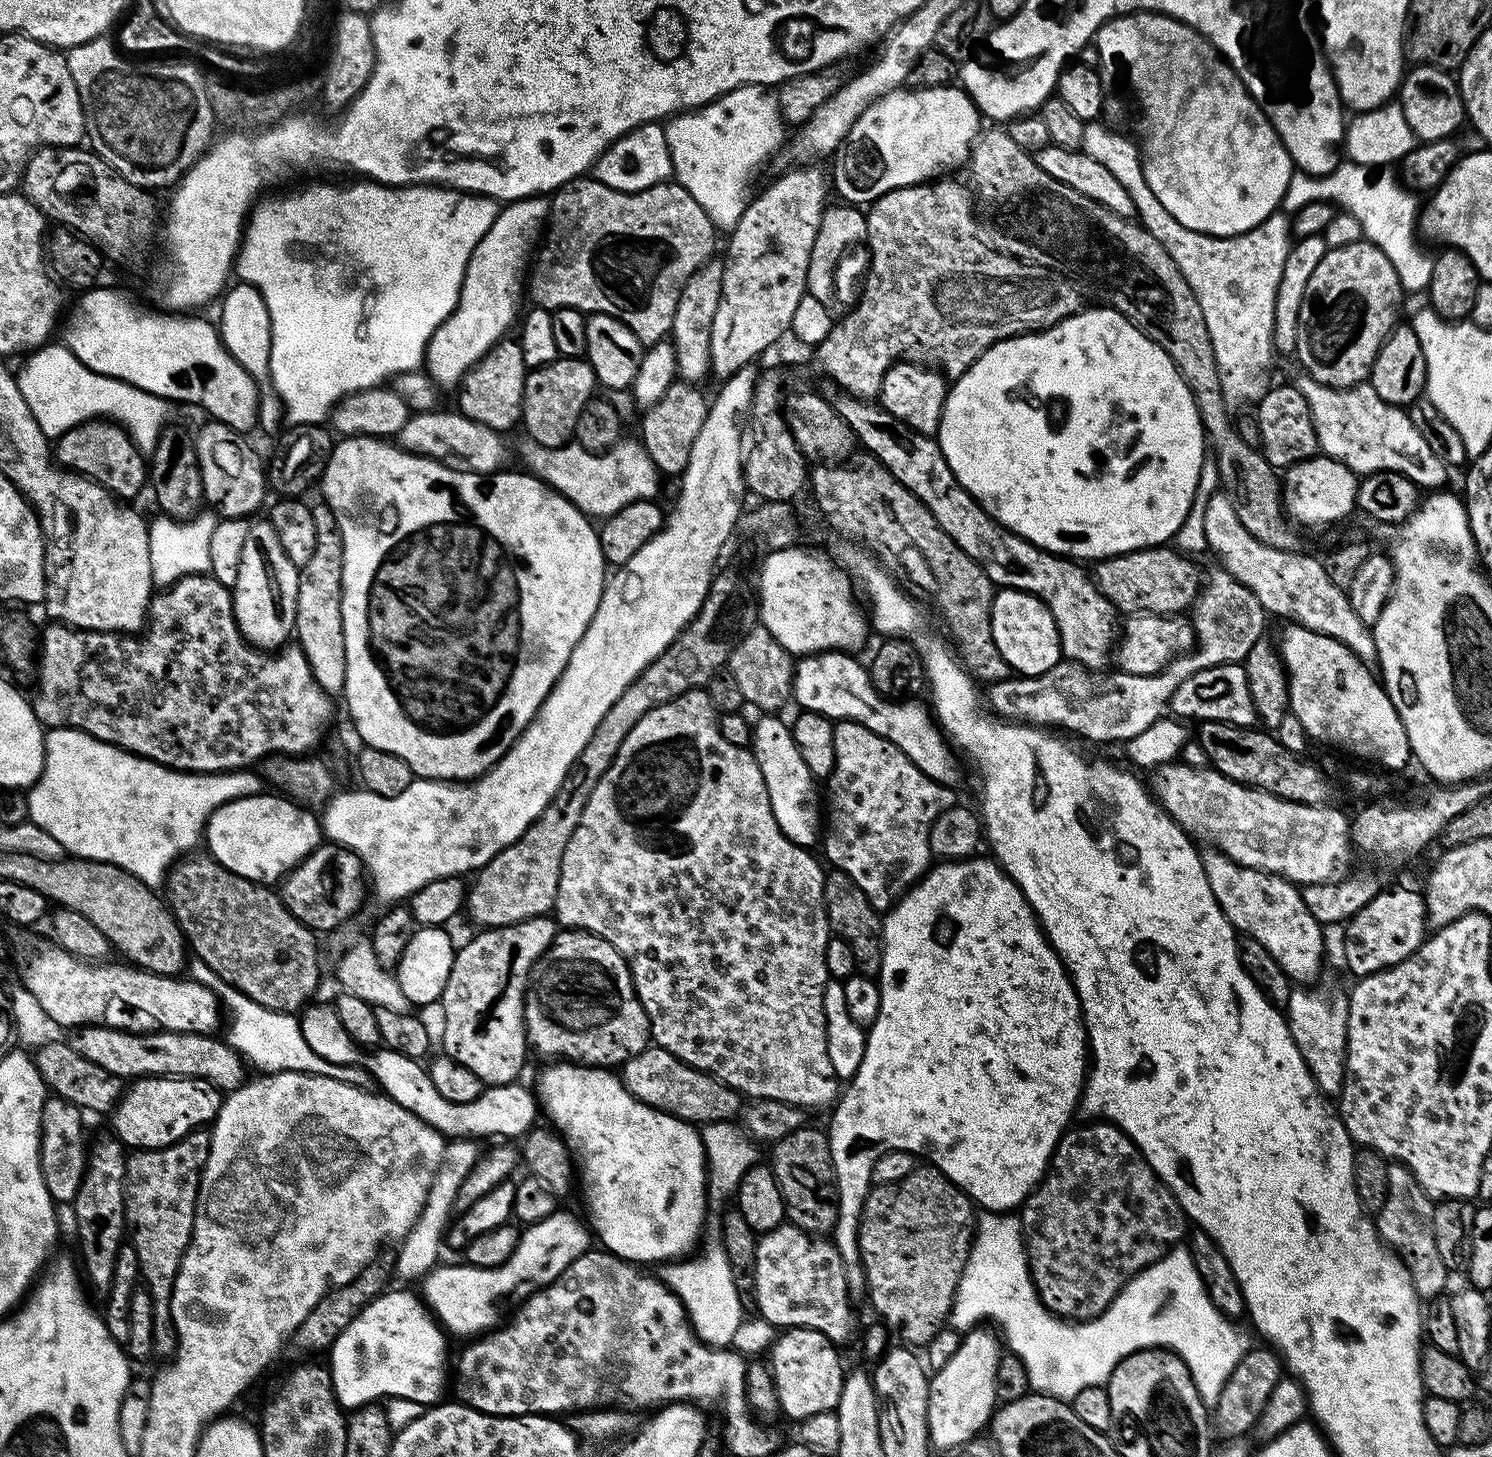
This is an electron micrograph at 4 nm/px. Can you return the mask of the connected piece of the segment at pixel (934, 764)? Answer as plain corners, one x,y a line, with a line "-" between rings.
833,650
831,652
817,652
811,656
797,659
792,674
791,699
797,700
801,704
799,707
805,712
817,712
833,722
853,720
866,726
866,730
874,730
874,734
894,742
898,746
898,750
902,750
902,754
906,754
906,758
910,758
910,762
914,762
914,766
918,766
918,770
926,773
931,780
936,780
945,786
951,785
953,783
951,780
956,776
956,760
952,757
953,749
948,744
949,749
944,745
946,736
938,727
933,713
927,707
924,709
916,700
904,700
899,704
896,701
899,699
885,698
872,685
869,669
865,665
863,668
855,660
856,658
855,655

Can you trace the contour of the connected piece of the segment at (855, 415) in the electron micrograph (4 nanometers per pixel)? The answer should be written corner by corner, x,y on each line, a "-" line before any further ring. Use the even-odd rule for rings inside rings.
840,394
834,400
837,414
850,426
853,437
865,448
871,459
883,464
884,468
894,477
910,494
914,494
928,507
930,514
934,514
934,522
954,538
956,545
982,570
997,589
1017,588
1019,592
1029,592
1031,596
1037,596
1050,610
1050,618
1054,618
1054,626
1058,630
1060,639
1060,651
1069,661
1078,663
1082,667
1093,670
1104,670
1109,667
1110,657
1114,652
1114,645
1118,640
1118,624
1116,617
1118,611
1111,601
1107,600
1100,592
1095,579
1090,575
1083,563
1077,562
1066,556
1058,556
1054,552
1047,552
1045,548
1039,548
1026,538
1022,538
1016,532
1011,532
1005,524
999,524
988,511
977,502
966,489
956,481
954,470
946,462
946,458
940,449
939,439
926,433
920,433
912,429
906,421
900,420
894,414
888,413
879,403
860,399
859,396

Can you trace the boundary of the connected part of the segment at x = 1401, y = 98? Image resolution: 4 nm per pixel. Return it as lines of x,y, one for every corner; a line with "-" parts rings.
1417,64
1407,69
1398,89
1398,103
1406,114
1406,122
1417,141
1447,140
1466,120
1464,99
1460,93
1457,77
1451,71
1435,68
1429,64

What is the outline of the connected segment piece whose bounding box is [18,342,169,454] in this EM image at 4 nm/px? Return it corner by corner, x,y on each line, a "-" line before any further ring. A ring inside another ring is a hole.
49,342
33,351
32,356
24,364
24,369
18,372
18,381
22,398
30,408
30,412
41,427
42,434
49,438
57,438
71,428
78,427
84,421
93,418
111,418
115,423
121,424
130,435
141,453
150,454
158,442
158,437
165,427
164,420
168,412
167,401
146,390
138,390
121,380
98,374
90,370
77,358
63,343

